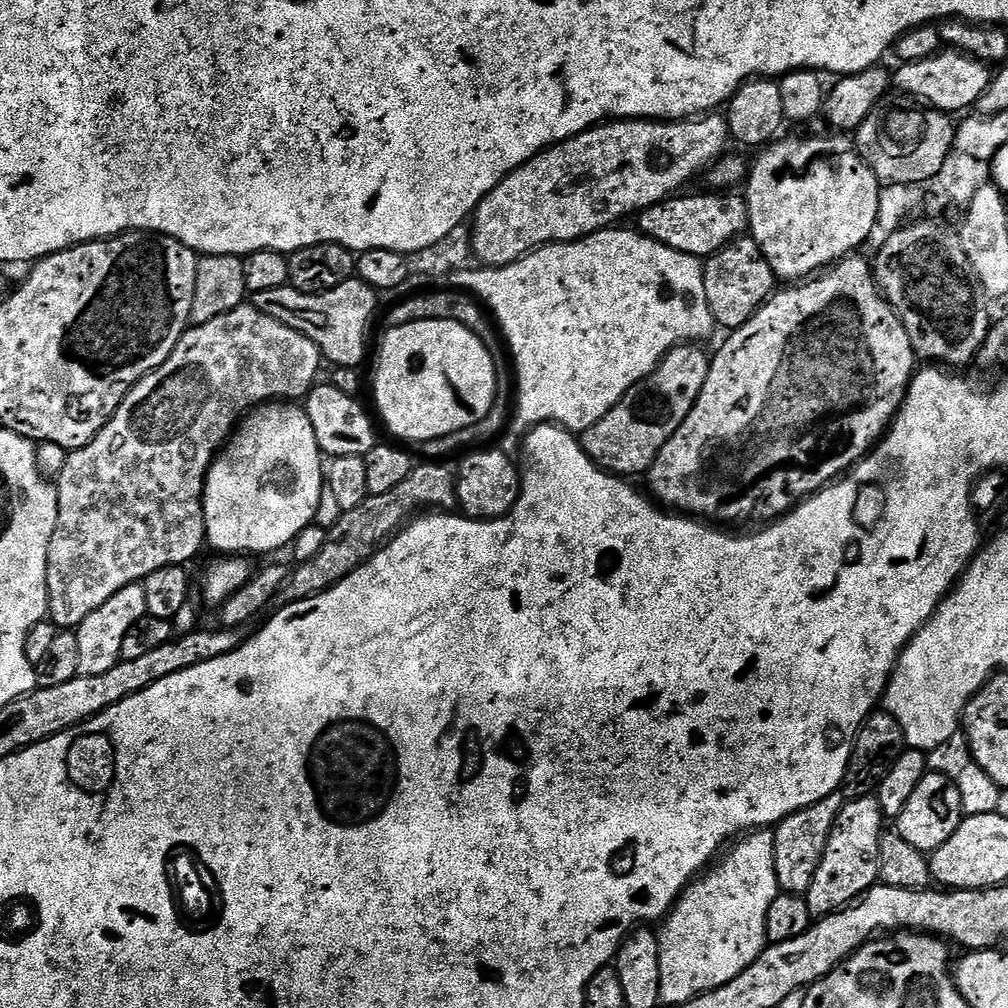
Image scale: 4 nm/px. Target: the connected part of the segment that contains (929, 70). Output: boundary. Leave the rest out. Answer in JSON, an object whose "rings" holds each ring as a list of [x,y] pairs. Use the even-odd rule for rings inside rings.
{"rings":[[[941,50],[935,56],[918,62],[903,62],[899,67],[894,72],[895,91],[917,96],[920,99],[917,101],[927,102],[938,111],[949,114],[957,114],[971,104],[972,107],[979,105],[982,94],[994,79],[989,65],[955,50]]]}

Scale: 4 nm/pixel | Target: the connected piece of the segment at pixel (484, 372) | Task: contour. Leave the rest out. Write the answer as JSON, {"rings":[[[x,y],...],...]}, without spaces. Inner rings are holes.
{"rings":[[[427,320],[426,322],[410,322],[406,326],[398,326],[397,328],[389,327],[387,331],[388,333],[380,340],[380,361],[376,364],[376,408],[380,411],[385,426],[397,436],[397,438],[395,437],[397,441],[416,440],[415,442],[423,442],[425,440],[437,440],[443,436],[454,434],[458,430],[466,430],[470,426],[482,422],[482,418],[486,418],[490,414],[493,404],[496,403],[496,393],[498,391],[496,364],[492,361],[493,353],[470,329],[453,320]]]}

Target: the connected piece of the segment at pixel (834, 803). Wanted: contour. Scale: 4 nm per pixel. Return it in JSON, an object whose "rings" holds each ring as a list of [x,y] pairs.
{"rings":[[[838,791],[822,798],[822,802],[814,802],[814,806],[806,806],[790,814],[781,824],[775,825],[774,870],[778,874],[781,892],[804,896],[810,890],[810,882],[814,882],[818,862],[822,862],[822,854],[826,854],[826,842],[830,838],[834,822],[845,803],[843,791]]]}

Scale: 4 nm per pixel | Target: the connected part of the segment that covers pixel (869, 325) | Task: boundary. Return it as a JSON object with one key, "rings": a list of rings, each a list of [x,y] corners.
{"rings":[[[853,254],[841,260],[839,264],[827,269],[827,271],[817,275],[815,278],[809,278],[803,282],[796,282],[791,286],[781,287],[779,291],[770,297],[768,301],[756,311],[754,318],[750,318],[750,322],[746,322],[740,328],[731,329],[729,336],[732,337],[717,350],[716,356],[714,352],[714,355],[711,357],[712,365],[708,371],[706,386],[702,386],[702,394],[698,396],[698,402],[694,406],[694,410],[690,412],[684,425],[674,434],[674,438],[670,438],[670,442],[662,448],[656,459],[656,463],[653,464],[646,473],[649,488],[647,488],[647,491],[651,493],[665,509],[675,510],[680,514],[691,514],[693,517],[703,518],[708,522],[720,522],[716,520],[764,520],[760,522],[779,520],[788,512],[792,511],[796,505],[801,504],[803,500],[807,500],[808,497],[813,496],[815,492],[819,492],[821,488],[827,488],[829,484],[841,479],[845,473],[855,468],[856,465],[872,451],[877,442],[883,440],[884,433],[891,428],[893,420],[896,419],[896,413],[899,412],[904,404],[904,399],[908,394],[908,387],[912,384],[912,377],[915,376],[918,371],[918,357],[914,346],[910,342],[910,334],[906,334],[906,326],[902,326],[902,318],[898,318],[896,311],[890,306],[890,302],[886,299],[884,293],[880,291],[880,287],[876,285],[876,273],[873,265],[869,263],[869,261],[867,264],[867,262],[860,257],[860,254]]]}

